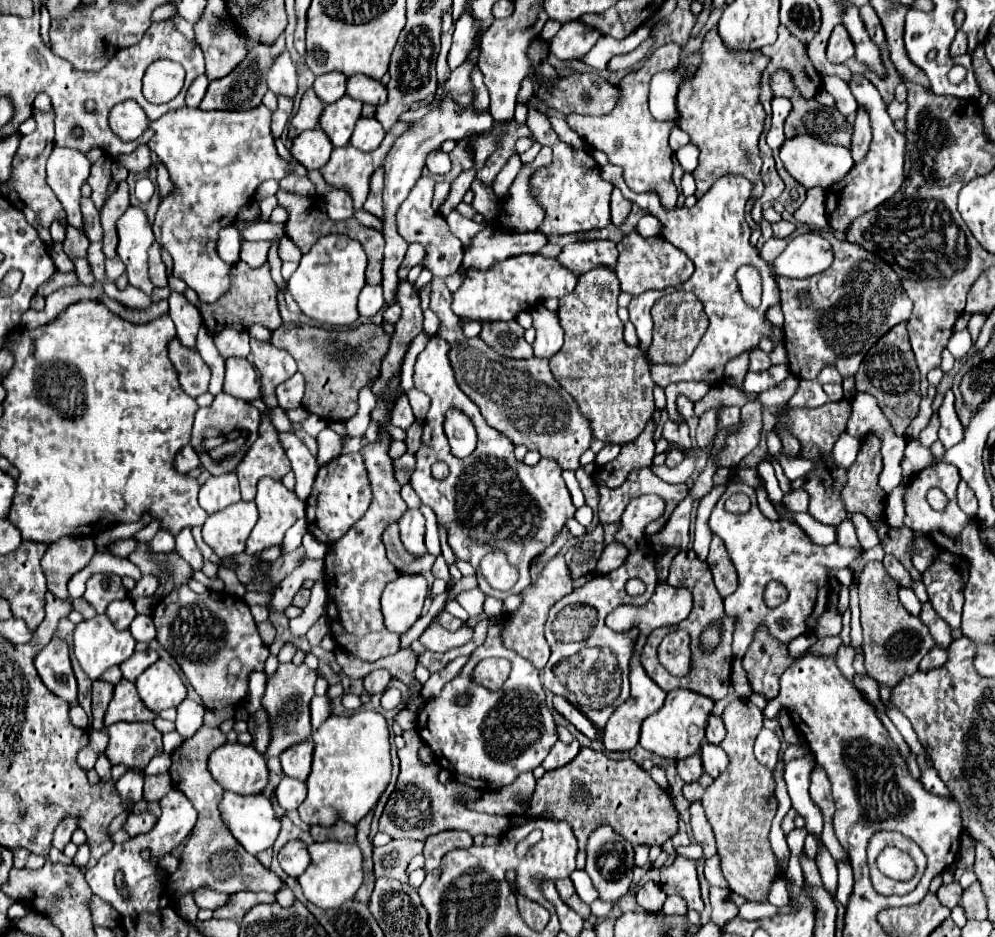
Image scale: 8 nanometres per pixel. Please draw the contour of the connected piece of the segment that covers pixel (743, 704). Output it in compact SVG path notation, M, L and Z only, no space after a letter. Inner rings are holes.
M736 699L732 701L724 713L722 713L722 721L726 725L726 739L722 741L722 749L726 751L728 759L730 759L730 765L728 765L728 771L724 771L704 793L702 797L702 807L706 811L706 817L714 829L714 835L716 835L716 845L718 845L718 855L722 859L722 873L728 881L728 887L738 895L746 897L746 901L766 901L768 899L768 891L772 887L772 883L780 877L782 869L778 865L778 859L776 859L776 869L774 869L774 851L770 847L770 841L768 841L768 833L770 833L770 825L772 825L772 819L776 815L776 809L778 809L778 799L774 795L776 791L776 781L772 777L772 773L756 761L754 757L754 741L762 729L762 711L752 705L748 699Z

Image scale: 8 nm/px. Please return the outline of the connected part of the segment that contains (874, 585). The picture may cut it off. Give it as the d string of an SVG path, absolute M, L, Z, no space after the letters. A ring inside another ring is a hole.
M870 561L860 573L860 611L864 633L864 665L868 675L894 687L902 677L912 675L928 649L934 647L932 635L920 617L910 615L898 601L898 585L888 577L880 561ZM888 643L888 645L886 645Z

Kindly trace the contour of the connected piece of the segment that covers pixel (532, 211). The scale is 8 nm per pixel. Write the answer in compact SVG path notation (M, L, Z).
M542 147L538 157L530 165L524 165L520 169L516 181L508 189L508 197L498 203L500 225L506 225L508 229L512 229L516 233L530 231L532 227L540 225L540 221L544 219L544 211L530 193L530 179L536 169L548 167L550 163L552 163L552 149Z

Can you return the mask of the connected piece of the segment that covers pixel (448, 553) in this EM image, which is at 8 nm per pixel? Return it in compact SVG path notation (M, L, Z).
M438 525L438 533L440 533L440 544L442 555L445 558L447 565L450 567L456 561L456 557L446 541L446 529L442 525Z

